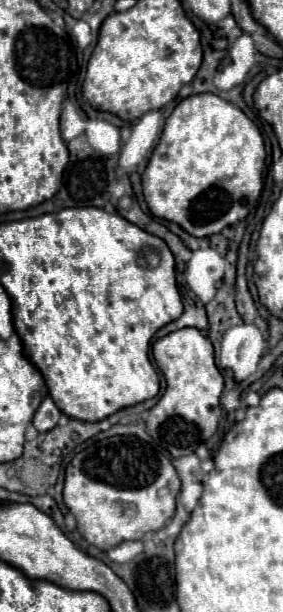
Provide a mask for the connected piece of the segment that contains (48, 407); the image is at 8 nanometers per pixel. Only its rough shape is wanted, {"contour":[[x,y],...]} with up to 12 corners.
{"contour":[[45,397],[33,417],[39,433],[53,429],[61,417],[51,397]]}

